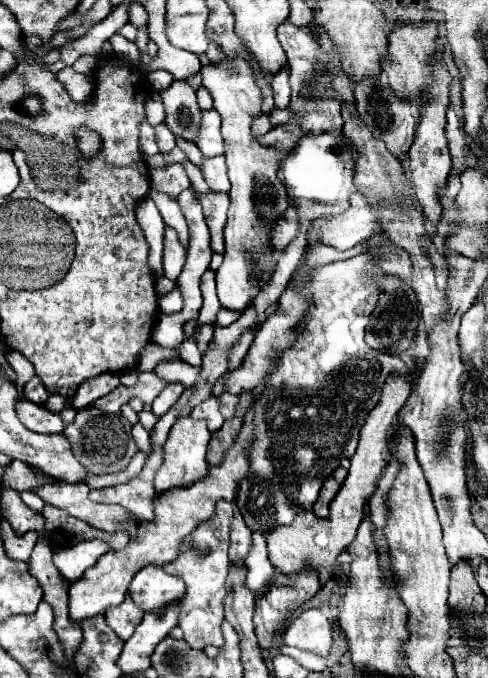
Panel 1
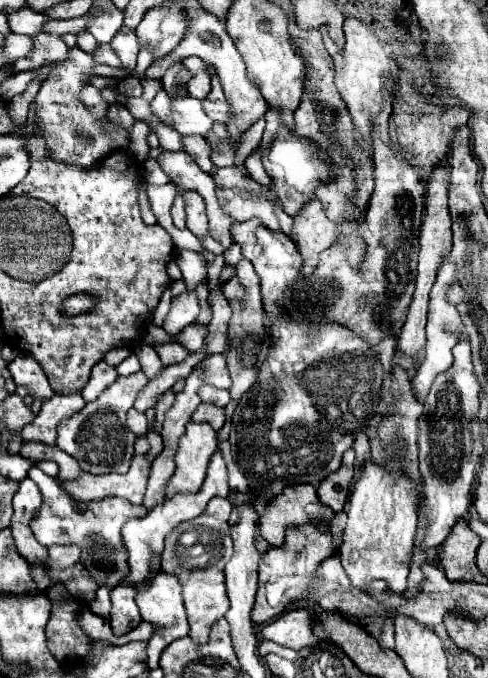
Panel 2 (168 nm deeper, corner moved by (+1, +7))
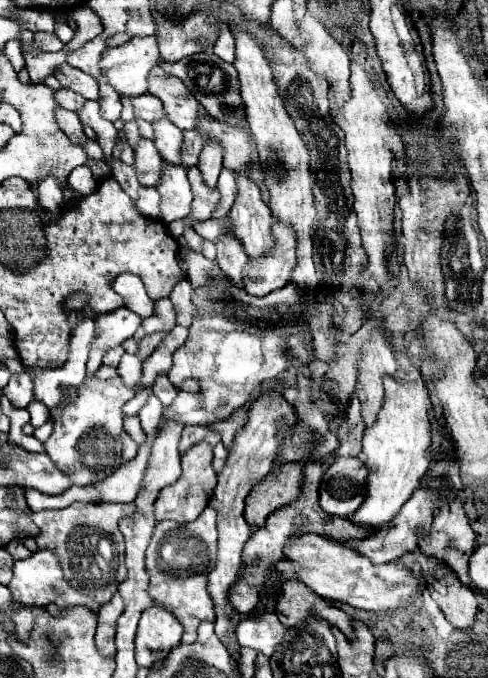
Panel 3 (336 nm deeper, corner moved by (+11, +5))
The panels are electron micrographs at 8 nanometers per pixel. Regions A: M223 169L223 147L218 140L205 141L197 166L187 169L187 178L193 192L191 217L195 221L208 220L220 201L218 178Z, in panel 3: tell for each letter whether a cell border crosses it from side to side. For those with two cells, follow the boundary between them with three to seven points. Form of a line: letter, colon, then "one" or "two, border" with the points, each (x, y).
A: two, border (197, 166), (202, 181), (210, 188), (216, 189)

